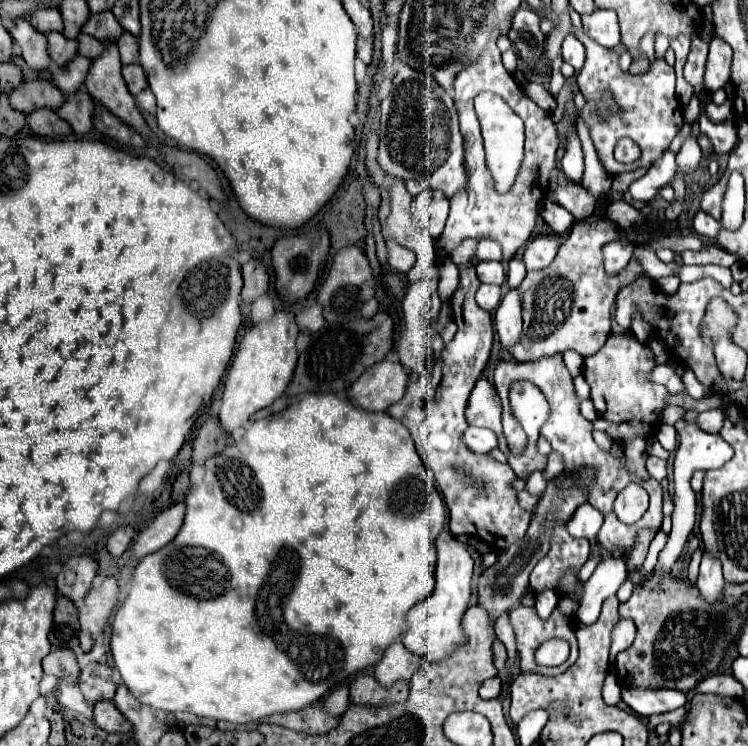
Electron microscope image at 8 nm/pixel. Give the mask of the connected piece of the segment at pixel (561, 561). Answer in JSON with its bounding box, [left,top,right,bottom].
[530,525,590,591]

